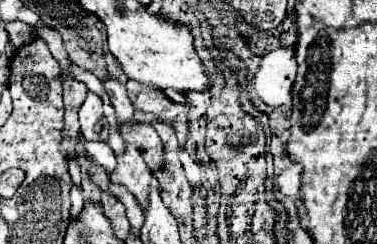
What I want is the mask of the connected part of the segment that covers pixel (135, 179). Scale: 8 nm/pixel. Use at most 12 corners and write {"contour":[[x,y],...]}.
{"contour":[[126,145],[110,175],[132,191],[144,207],[150,171],[140,149]]}

